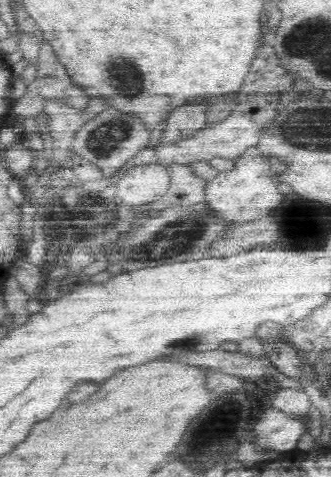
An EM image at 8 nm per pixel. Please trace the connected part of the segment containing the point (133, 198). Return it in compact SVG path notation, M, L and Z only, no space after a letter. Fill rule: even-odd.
M157 160L144 165L133 165L118 181L115 201L136 206L157 200L169 188L171 176L170 165Z

